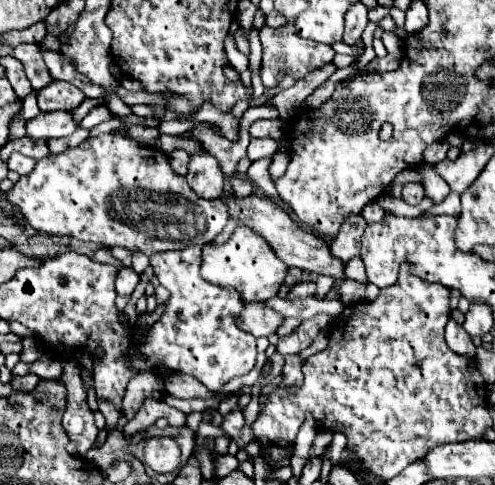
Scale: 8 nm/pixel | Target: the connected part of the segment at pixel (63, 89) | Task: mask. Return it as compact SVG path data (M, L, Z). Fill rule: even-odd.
M52 82L38 94L38 106L42 112L54 110L74 110L84 102L84 92L80 92L70 82Z

